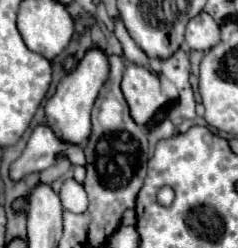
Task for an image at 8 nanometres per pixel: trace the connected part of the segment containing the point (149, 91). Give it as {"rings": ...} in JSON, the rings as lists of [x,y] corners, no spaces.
{"rings":[[[131,63],[125,69],[121,89],[131,109],[131,117],[139,125],[147,125],[147,121],[155,115],[155,111],[169,101],[167,95],[161,91],[159,77],[147,67],[135,63]]]}

